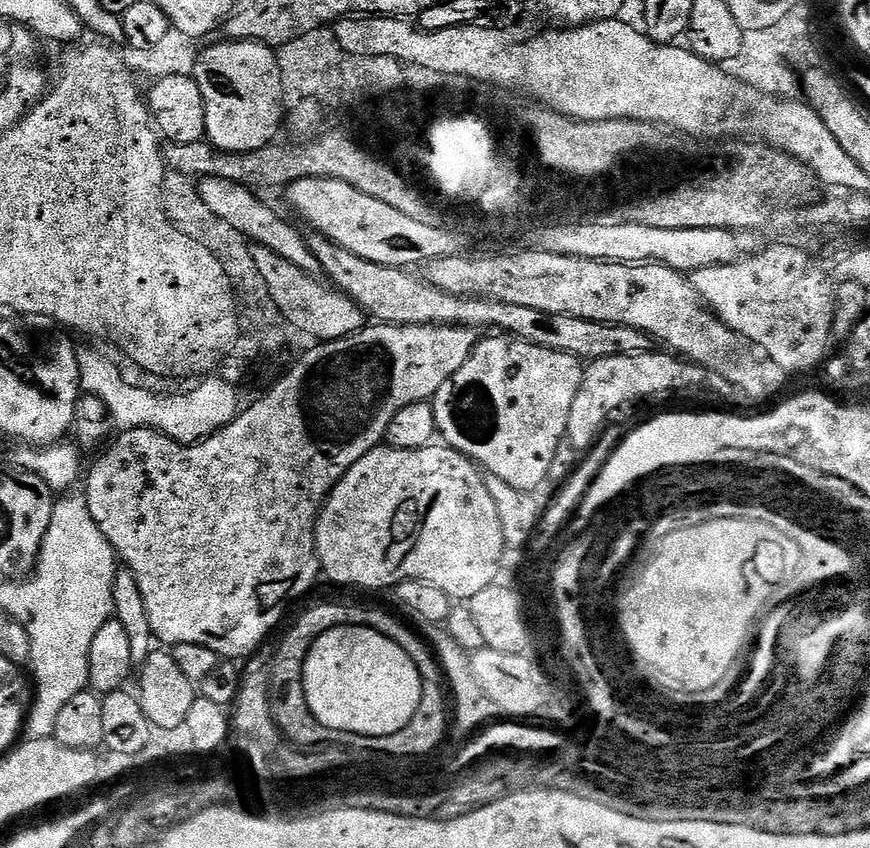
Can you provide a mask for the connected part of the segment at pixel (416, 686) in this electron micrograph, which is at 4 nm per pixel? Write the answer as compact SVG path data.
M335 628L323 632L314 642L304 667L304 693L314 718L322 726L336 732L349 732L363 736L389 736L406 726L418 710L424 684L414 662L390 638L369 628Z

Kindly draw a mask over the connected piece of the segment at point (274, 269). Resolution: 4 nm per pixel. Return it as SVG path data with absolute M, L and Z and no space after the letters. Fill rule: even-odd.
M256 246L252 248L252 261L262 282L266 282L268 298L276 307L276 311L292 328L294 326L298 331L313 336L313 341L345 340L365 327L366 313L359 304L335 287L327 283L319 284L319 279L307 276L302 270L290 266L286 258L278 258L278 254Z

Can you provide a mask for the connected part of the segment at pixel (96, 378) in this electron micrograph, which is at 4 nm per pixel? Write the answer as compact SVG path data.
M81 347L78 355L81 391L104 402L111 423L115 427L117 425L119 431L153 428L180 444L199 444L201 440L207 440L209 436L225 428L238 415L236 388L224 380L205 379L198 384L196 396L187 396L185 400L178 400L173 395L156 395L155 392L132 386L128 378L120 376L117 365L112 360L108 361L102 353L95 352L92 348Z

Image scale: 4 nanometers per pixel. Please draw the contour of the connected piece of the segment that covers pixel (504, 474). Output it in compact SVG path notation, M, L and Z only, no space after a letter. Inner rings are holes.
M504 334L489 336L492 336L489 340L477 343L462 370L454 373L432 397L436 430L447 447L459 450L487 475L502 478L514 490L535 493L549 479L558 444L567 437L570 406L574 406L585 365L570 354L527 344L524 340Z

